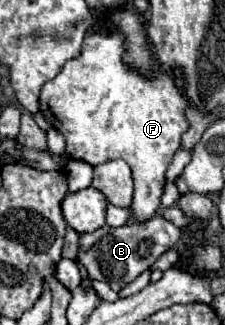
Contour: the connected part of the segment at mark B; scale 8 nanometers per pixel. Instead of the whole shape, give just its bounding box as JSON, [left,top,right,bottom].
[77,216,181,292]

